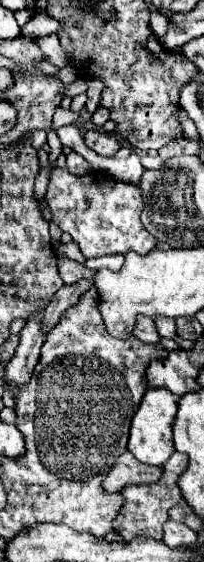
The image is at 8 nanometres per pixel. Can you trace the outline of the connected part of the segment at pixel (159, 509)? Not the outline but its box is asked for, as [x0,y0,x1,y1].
[113,452,187,540]

